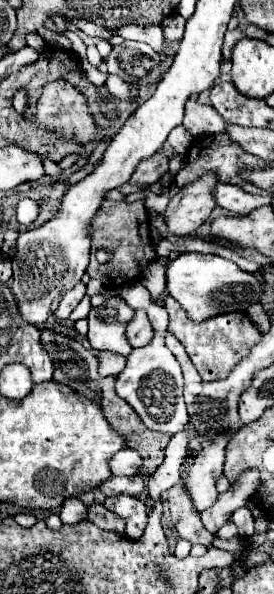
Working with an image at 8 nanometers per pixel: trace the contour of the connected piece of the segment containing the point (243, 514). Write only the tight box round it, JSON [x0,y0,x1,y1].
[231,506,254,538]

